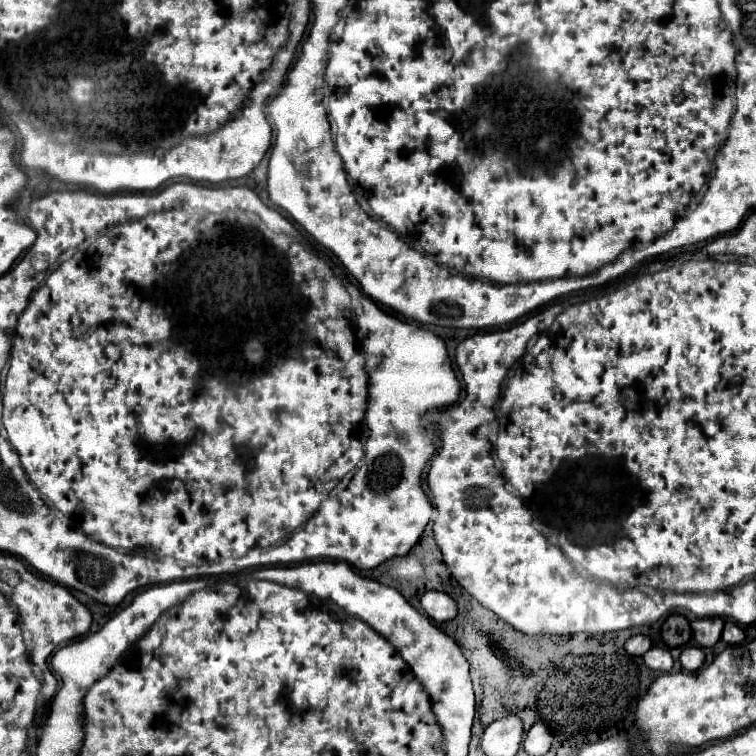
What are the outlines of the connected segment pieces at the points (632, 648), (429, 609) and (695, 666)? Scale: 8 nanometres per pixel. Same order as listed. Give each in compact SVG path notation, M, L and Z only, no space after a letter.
M645 634L631 636L631 638L625 642L625 650L627 650L631 656L643 656L649 648L651 648L651 640L649 640L649 636L645 636Z
M425 592L421 596L421 606L435 624L449 622L457 616L457 602L445 592Z
M689 646L689 648L685 648L683 652L681 652L681 664L683 664L683 668L685 670L689 670L689 672L695 672L695 670L699 670L701 666L703 666L703 660L705 660L705 654L703 654L703 650L701 648L695 648L695 646Z

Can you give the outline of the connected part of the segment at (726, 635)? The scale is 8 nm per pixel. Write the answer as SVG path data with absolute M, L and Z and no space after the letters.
M725 622L725 628L723 628L723 636L721 636L727 644L741 644L745 640L745 632L733 624L733 622Z

